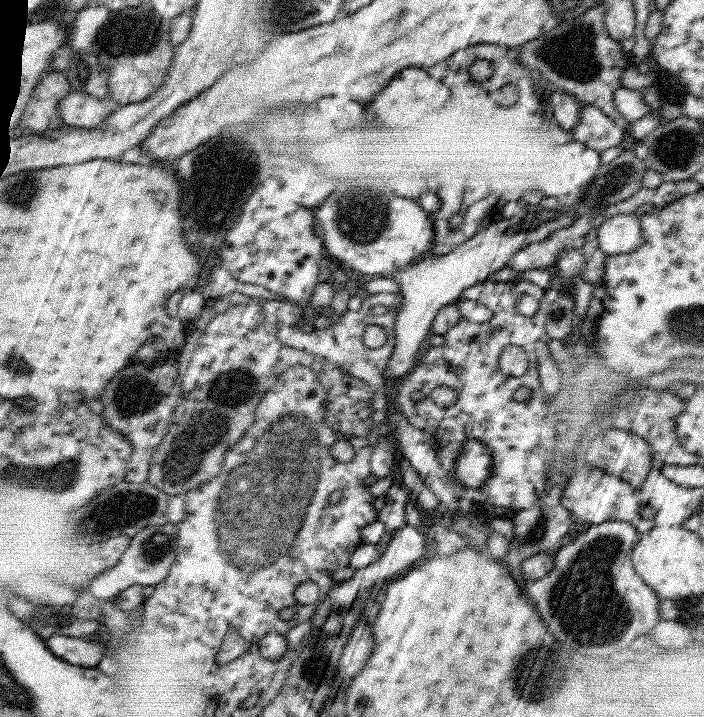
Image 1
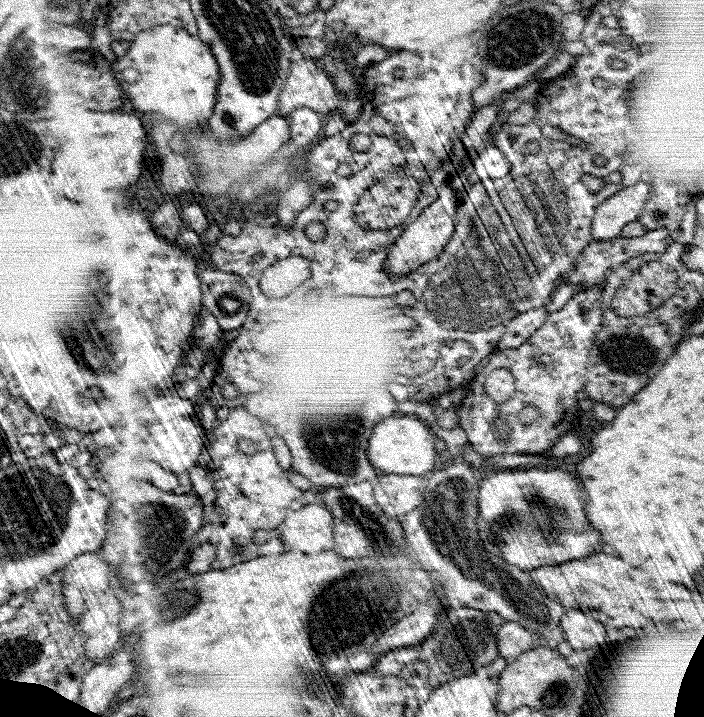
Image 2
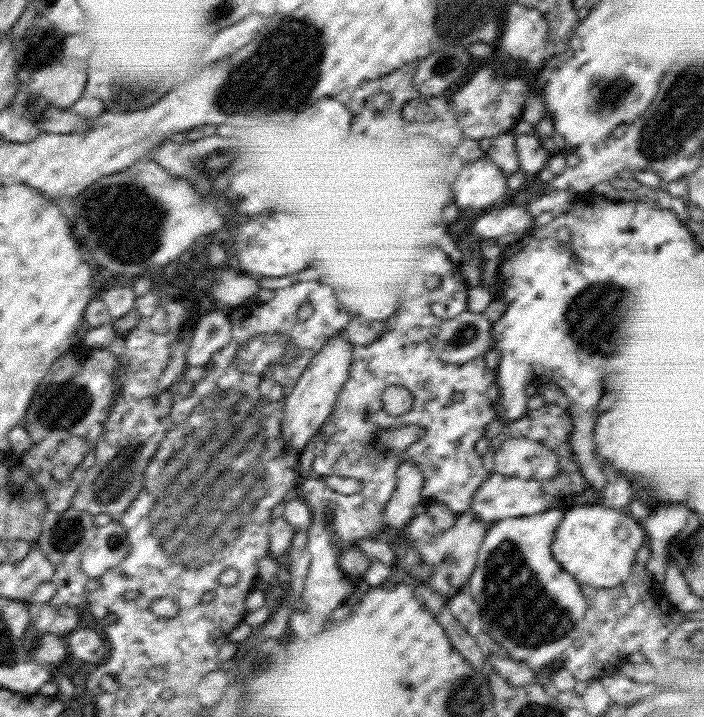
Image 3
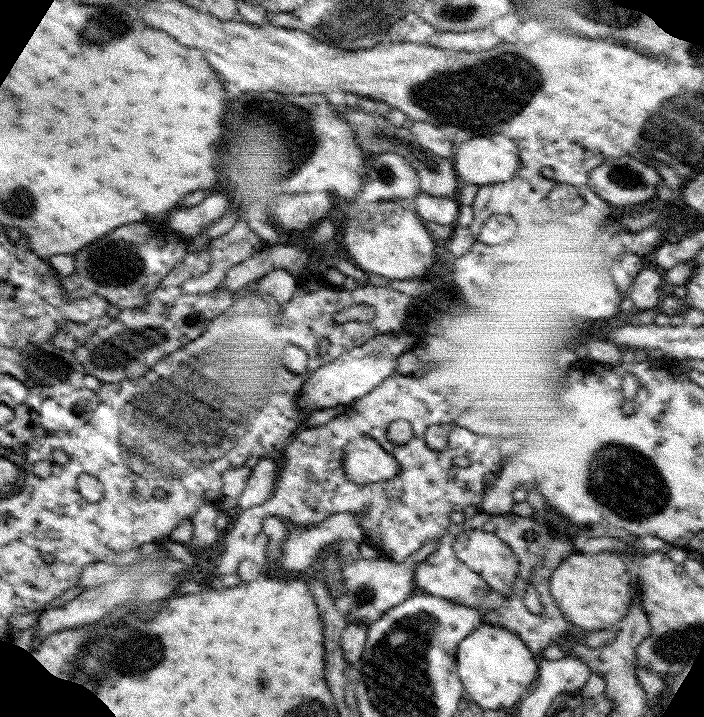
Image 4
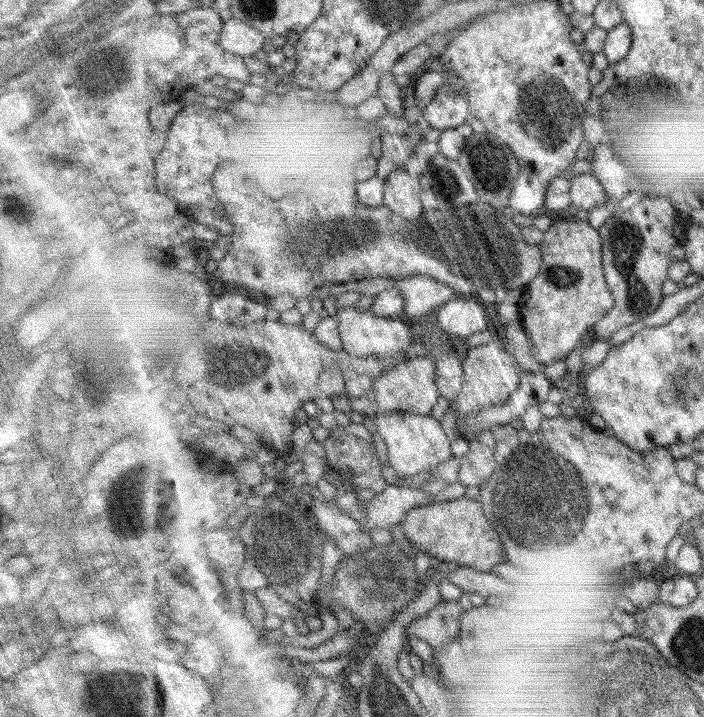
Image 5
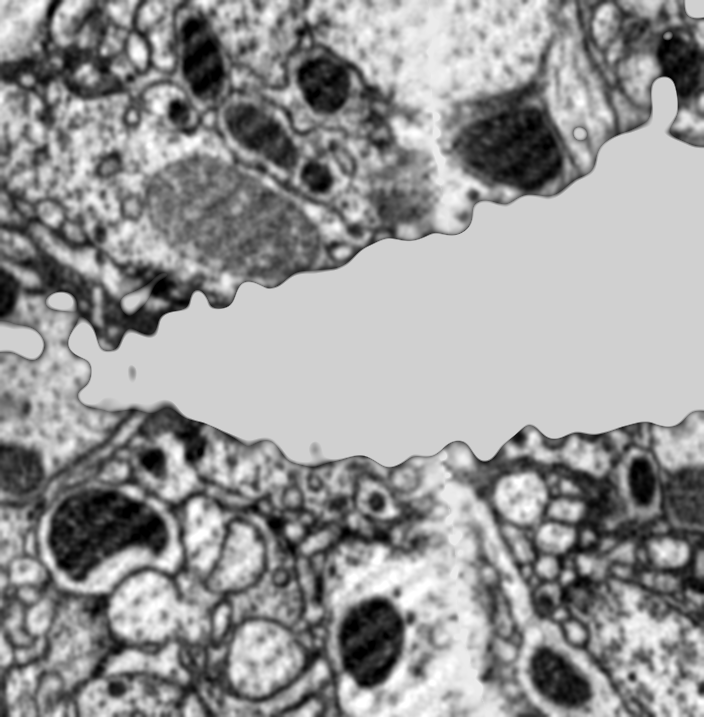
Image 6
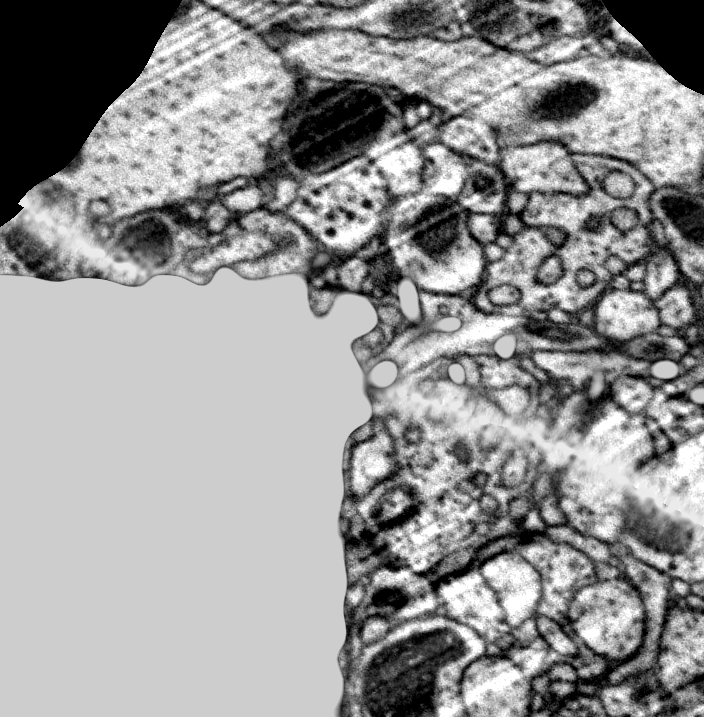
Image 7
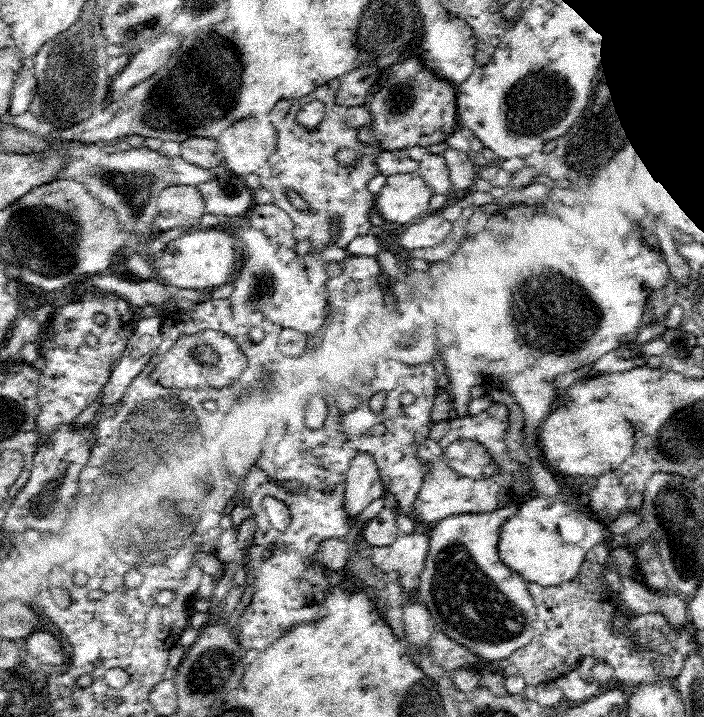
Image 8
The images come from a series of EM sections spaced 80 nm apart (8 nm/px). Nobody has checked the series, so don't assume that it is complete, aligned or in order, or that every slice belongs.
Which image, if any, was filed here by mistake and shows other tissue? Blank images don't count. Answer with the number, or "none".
5

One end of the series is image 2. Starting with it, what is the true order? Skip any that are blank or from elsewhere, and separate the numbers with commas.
2, 8, 3, 4, 6, 7, 1

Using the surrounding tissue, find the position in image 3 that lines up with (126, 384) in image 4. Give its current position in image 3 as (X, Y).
(138, 503)

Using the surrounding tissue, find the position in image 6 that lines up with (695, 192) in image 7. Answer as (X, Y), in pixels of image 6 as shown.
(667, 489)

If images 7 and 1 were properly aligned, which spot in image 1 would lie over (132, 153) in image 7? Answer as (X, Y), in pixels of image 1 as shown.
(69, 333)

